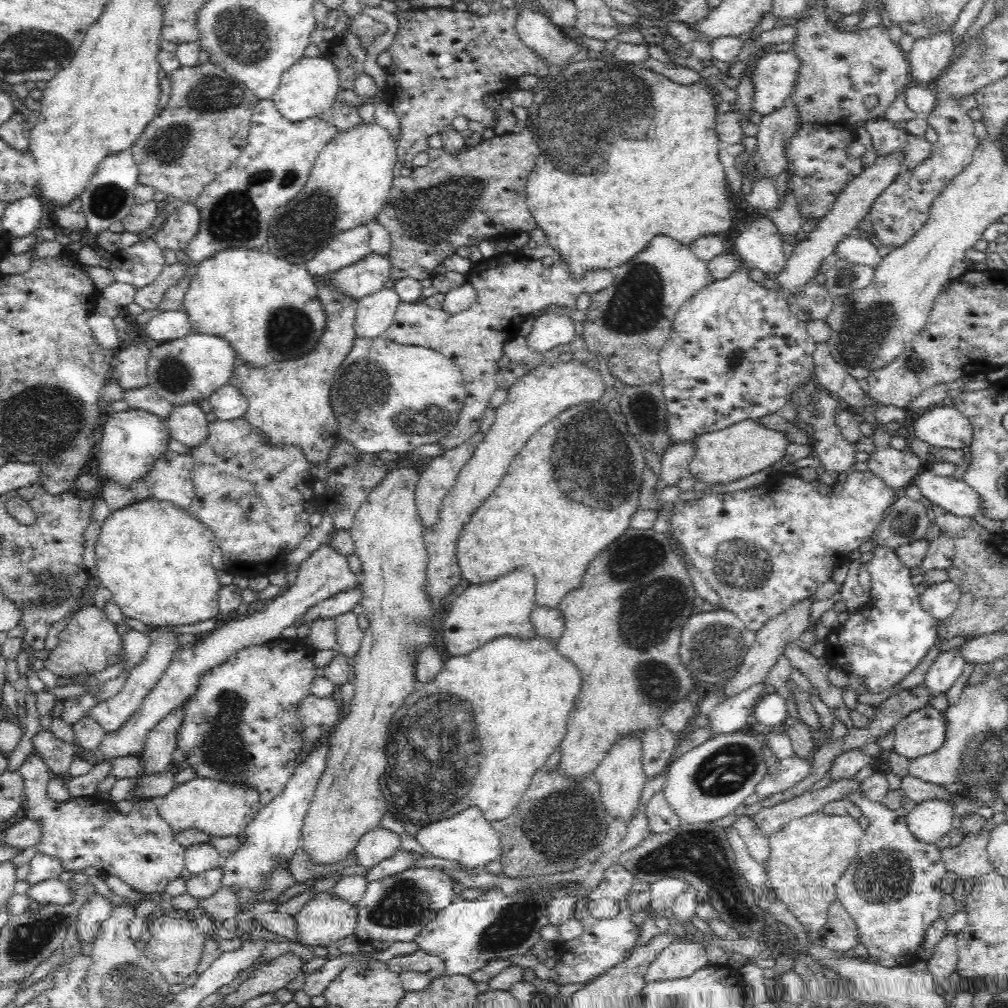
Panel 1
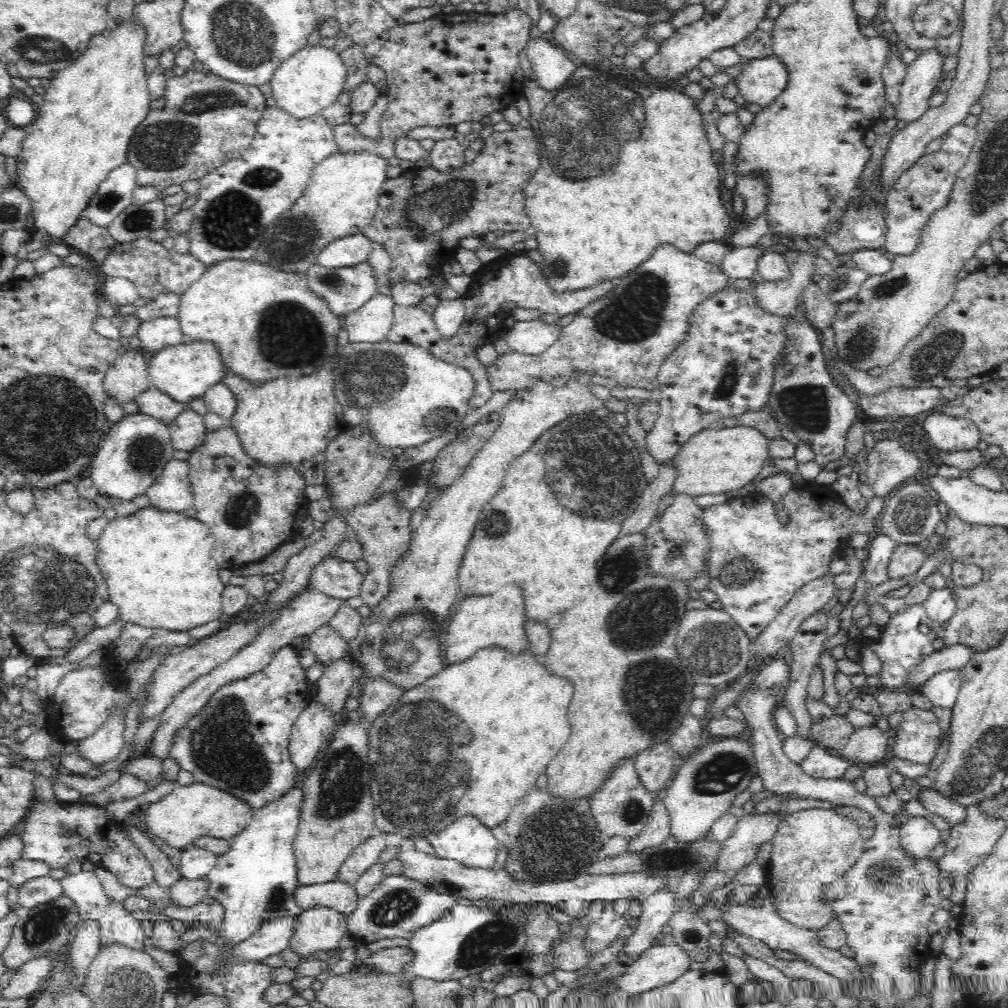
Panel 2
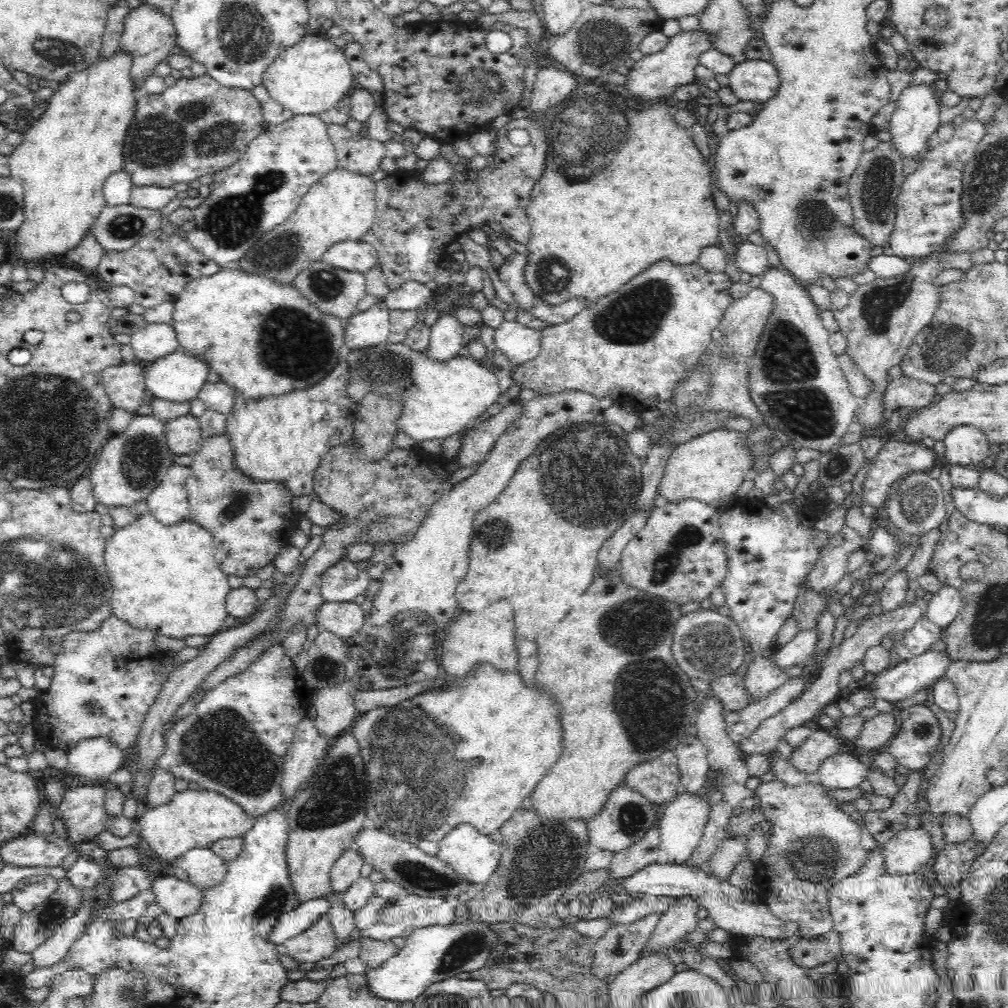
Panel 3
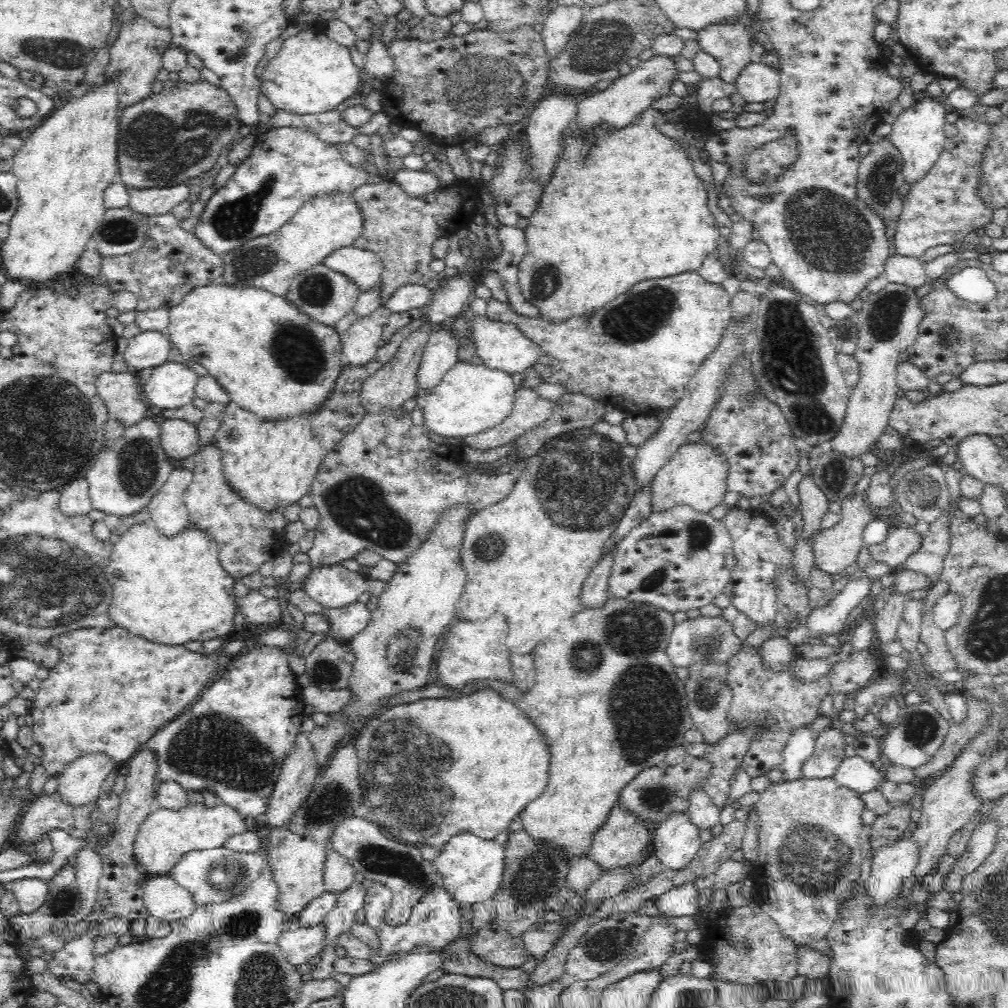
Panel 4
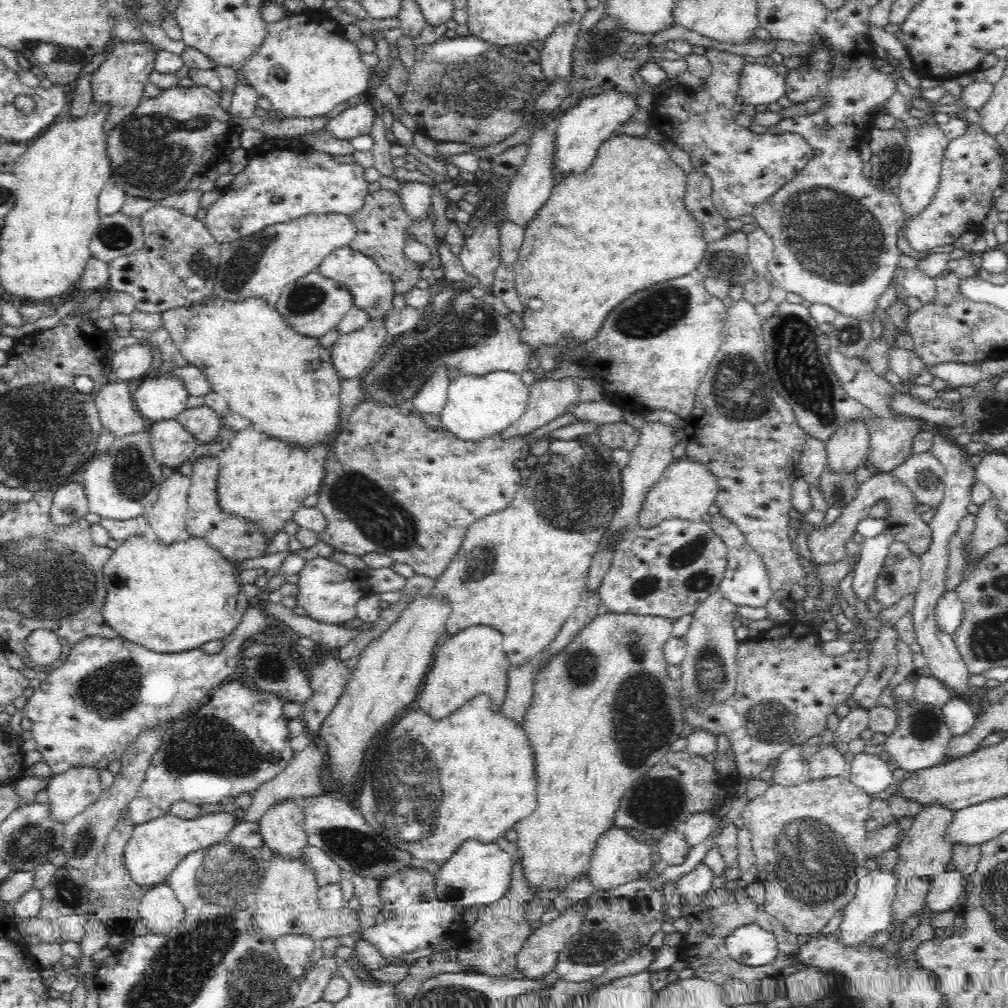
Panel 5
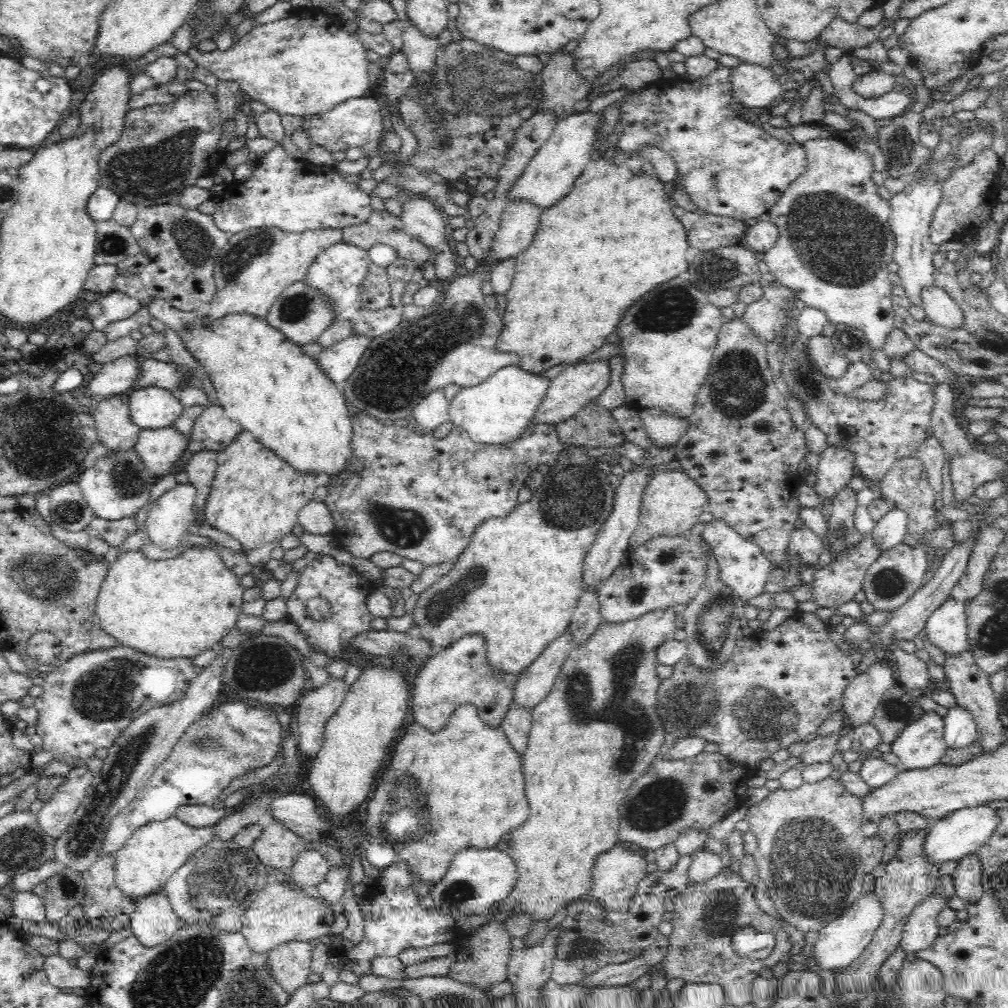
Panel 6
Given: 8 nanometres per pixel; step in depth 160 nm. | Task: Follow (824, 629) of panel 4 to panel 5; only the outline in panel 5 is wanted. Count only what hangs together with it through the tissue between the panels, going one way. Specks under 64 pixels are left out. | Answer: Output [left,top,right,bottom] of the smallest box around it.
[851,529,893,602]

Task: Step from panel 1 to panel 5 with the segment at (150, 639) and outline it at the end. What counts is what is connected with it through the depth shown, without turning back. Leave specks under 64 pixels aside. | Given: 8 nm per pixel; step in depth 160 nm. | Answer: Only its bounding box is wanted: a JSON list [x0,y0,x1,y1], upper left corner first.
[47,766,102,823]

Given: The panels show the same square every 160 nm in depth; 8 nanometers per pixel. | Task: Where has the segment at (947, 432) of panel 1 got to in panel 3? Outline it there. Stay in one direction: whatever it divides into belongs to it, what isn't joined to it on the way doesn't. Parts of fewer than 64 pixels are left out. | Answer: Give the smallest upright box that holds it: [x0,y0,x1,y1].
[942,425,992,468]

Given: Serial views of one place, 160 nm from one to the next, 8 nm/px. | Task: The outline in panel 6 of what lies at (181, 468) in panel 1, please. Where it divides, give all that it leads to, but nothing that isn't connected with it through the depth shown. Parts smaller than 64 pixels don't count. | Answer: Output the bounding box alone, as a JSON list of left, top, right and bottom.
[144,483,196,551]

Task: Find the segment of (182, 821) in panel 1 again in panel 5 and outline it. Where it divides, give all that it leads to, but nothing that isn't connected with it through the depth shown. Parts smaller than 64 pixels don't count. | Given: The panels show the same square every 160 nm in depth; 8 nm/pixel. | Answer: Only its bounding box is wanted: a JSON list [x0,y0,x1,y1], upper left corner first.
[123,811,236,889]

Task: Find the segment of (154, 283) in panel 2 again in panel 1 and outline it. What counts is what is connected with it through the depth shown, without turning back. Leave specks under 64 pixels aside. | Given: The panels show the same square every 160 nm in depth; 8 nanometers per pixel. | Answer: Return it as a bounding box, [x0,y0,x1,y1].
[109,238,164,289]

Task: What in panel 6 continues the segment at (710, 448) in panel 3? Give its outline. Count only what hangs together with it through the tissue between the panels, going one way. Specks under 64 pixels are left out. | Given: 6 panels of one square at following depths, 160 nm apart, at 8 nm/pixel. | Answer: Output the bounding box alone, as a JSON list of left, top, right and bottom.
[629,468,708,547]

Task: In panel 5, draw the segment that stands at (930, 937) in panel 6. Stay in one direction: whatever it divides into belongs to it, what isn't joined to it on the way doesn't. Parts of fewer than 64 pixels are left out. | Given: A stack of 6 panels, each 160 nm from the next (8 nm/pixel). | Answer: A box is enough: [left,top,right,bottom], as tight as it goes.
[926,869,966,916]

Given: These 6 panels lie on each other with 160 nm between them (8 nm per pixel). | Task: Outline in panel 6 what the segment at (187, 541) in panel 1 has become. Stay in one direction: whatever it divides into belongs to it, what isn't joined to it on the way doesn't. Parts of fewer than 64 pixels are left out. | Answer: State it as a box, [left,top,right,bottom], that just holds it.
[95,545,244,659]

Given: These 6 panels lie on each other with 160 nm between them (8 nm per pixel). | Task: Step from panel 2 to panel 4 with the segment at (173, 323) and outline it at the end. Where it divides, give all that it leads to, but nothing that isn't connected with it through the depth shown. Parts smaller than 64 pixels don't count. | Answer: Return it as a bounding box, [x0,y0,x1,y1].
[124,330,172,372]

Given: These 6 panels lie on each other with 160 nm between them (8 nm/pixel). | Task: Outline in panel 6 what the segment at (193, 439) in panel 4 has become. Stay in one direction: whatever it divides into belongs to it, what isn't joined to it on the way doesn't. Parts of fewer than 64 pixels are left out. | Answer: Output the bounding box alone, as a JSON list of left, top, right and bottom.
[134,426,189,478]

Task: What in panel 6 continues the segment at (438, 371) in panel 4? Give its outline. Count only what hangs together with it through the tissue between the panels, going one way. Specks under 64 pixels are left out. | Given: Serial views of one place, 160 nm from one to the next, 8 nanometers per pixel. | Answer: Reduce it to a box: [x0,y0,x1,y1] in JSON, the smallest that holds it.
[413,388,450,432]

